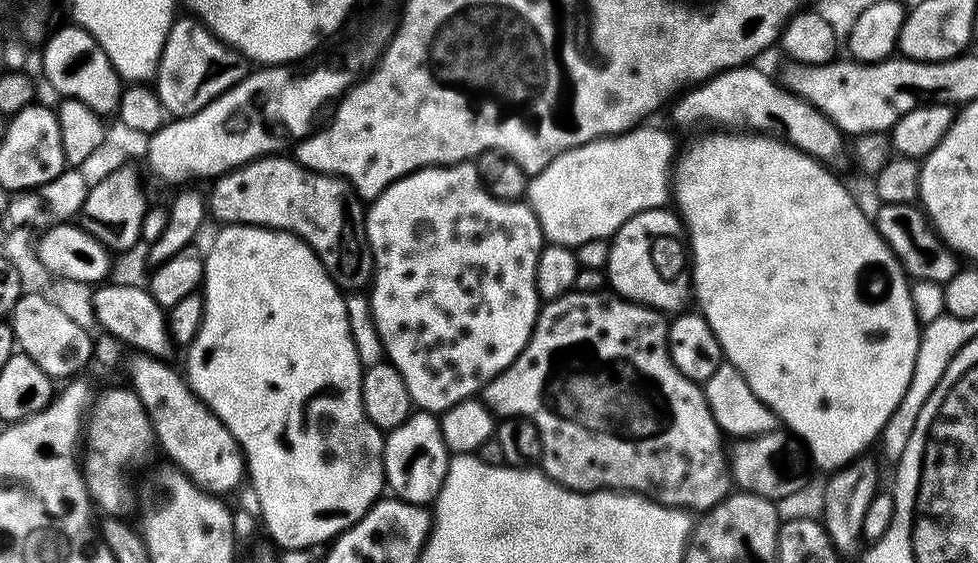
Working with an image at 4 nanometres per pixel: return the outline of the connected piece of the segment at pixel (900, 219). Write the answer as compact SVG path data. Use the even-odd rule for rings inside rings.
M915 203L880 204L877 209L876 216L874 212L874 223L878 234L913 281L925 280L946 285L956 272L961 271L962 264L956 253L940 241L932 225L928 223L927 216Z

